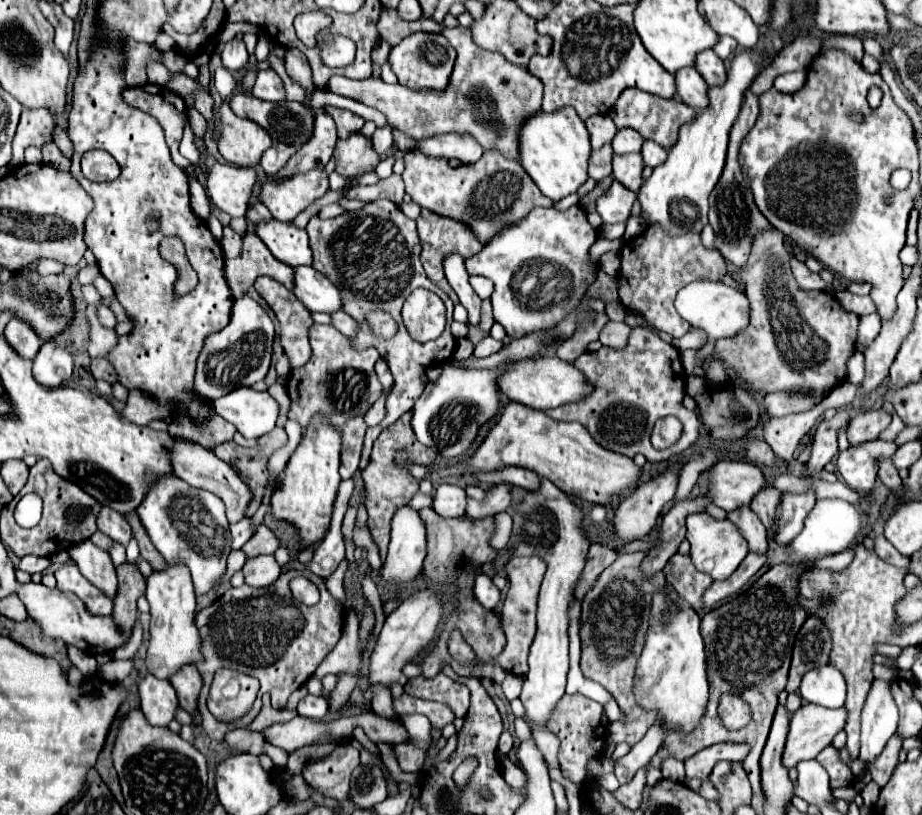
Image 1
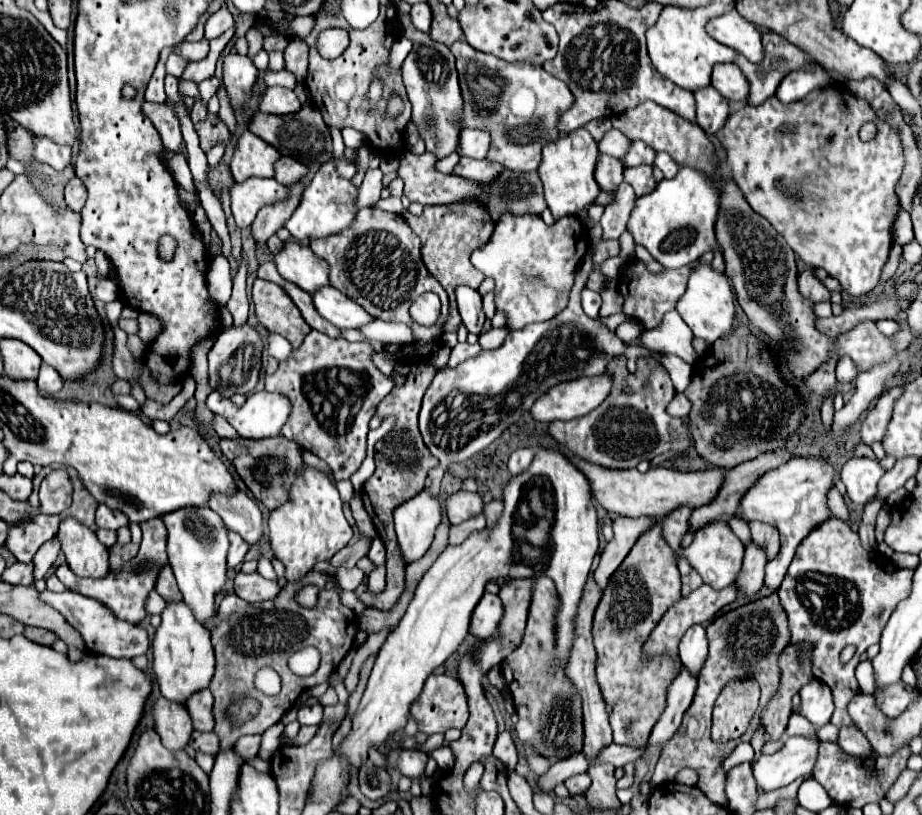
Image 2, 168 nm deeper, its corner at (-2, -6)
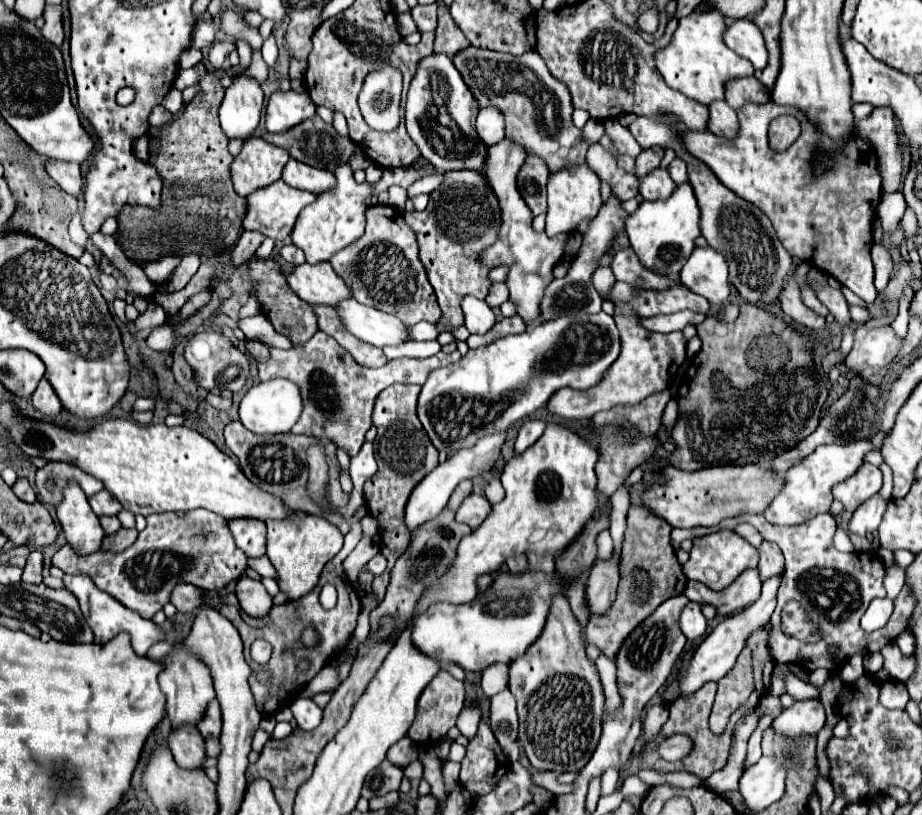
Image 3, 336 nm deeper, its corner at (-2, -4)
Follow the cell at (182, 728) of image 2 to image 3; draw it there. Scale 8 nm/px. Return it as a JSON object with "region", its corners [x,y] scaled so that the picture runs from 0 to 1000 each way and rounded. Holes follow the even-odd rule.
{"region":[[[196,890],[188,894],[183,902],[183,919],[198,944],[220,944],[225,931],[222,924],[222,907],[209,890]]]}

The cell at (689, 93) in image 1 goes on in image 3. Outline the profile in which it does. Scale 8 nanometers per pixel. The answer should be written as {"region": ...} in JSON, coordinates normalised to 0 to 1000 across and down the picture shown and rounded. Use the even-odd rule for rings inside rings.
{"region":[[[773,124],[769,129],[769,161],[786,171],[795,171],[802,163],[799,139],[786,124]]]}

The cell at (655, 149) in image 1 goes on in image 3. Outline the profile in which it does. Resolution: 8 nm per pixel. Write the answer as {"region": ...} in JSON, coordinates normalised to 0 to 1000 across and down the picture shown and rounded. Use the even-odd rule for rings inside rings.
{"region":[[[732,193],[732,195],[728,198],[726,212],[728,212],[728,217],[730,217],[730,222],[732,222],[734,227],[747,222],[747,217],[745,217],[745,202],[743,202],[743,198],[736,195],[736,193]]]}

